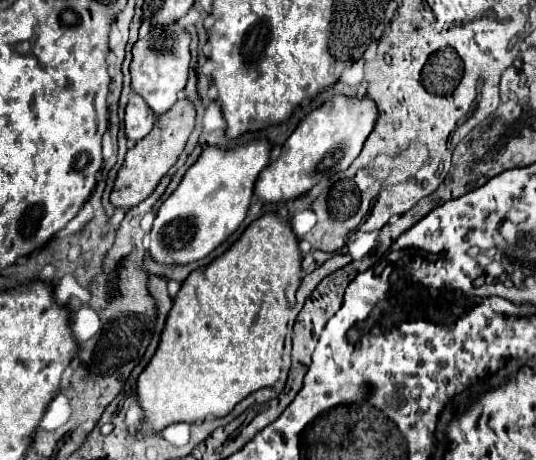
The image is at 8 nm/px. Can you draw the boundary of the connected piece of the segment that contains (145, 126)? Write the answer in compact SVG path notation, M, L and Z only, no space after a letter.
M135 93L129 95L129 103L125 107L125 135L129 141L141 141L153 127L155 115L147 109L145 101Z

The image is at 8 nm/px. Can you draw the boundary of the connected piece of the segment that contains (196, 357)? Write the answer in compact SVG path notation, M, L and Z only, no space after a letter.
M267 213L263 217L259 217L257 221L253 221L243 235L239 237L239 241L235 241L221 257L217 257L213 263L209 263L207 267L199 267L195 269L181 285L177 297L173 299L173 307L167 315L165 327L161 331L161 341L159 347L155 351L155 355L151 357L151 361L147 363L147 367L143 369L143 373L137 379L137 403L143 409L143 425L139 429L139 433L161 433L165 427L173 425L173 423L201 423L205 417L213 415L213 417L225 417L227 413L233 411L233 407L243 401L247 395L251 395L257 389L263 387L273 387L279 379L279 371L281 371L281 353L283 353L283 339L285 339L285 331L287 331L287 321L289 321L289 309L295 305L295 291L301 285L301 253L299 253L299 245L297 239L289 227L287 221L283 221L279 215L275 213Z

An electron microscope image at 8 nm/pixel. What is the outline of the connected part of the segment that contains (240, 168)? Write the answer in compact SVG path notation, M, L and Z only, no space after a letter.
M265 139L233 147L231 151L219 151L217 147L207 147L201 153L201 157L197 159L197 163L185 173L185 177L179 183L179 187L175 189L175 193L171 197L167 197L163 201L163 205L159 207L153 227L151 227L151 233L149 233L151 259L161 265L173 265L173 267L189 265L189 263L195 263L195 261L207 257L215 247L219 247L223 241L227 241L229 235L245 219L245 213L247 213L251 197L253 197L253 185L255 185L261 169L265 169L265 165L269 163L269 153L271 153L271 149Z

